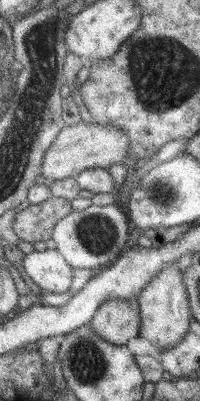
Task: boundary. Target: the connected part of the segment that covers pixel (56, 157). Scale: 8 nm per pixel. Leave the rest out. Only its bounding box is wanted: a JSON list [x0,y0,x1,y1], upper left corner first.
[43,121,130,179]

